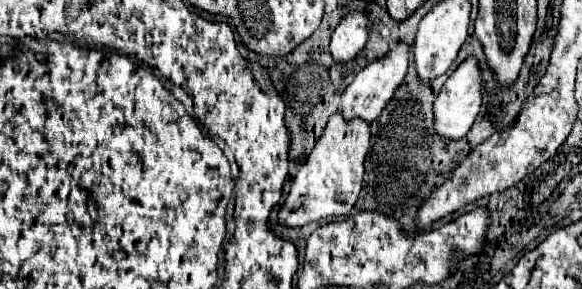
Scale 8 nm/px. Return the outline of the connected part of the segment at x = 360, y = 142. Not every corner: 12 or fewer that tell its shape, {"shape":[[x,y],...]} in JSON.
{"shape":[[335,113],[277,221],[349,215],[369,123]]}

